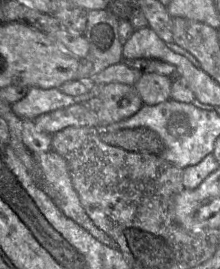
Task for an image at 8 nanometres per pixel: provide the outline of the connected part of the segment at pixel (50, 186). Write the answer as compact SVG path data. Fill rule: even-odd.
M52 149L33 155L42 172L41 189L53 200L60 211L100 243L115 247L111 237L97 228L86 214L73 187L66 160Z

